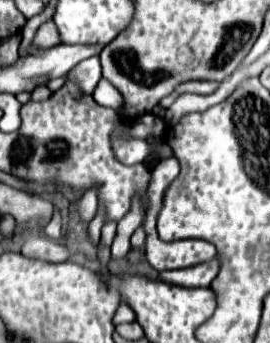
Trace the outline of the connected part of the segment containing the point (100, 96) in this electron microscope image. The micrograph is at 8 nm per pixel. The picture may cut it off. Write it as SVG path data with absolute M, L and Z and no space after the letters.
M101 79L93 91L93 99L99 103L99 105L105 105L105 107L111 107L111 109L119 109L123 105L123 97L121 93L107 81L107 79Z

